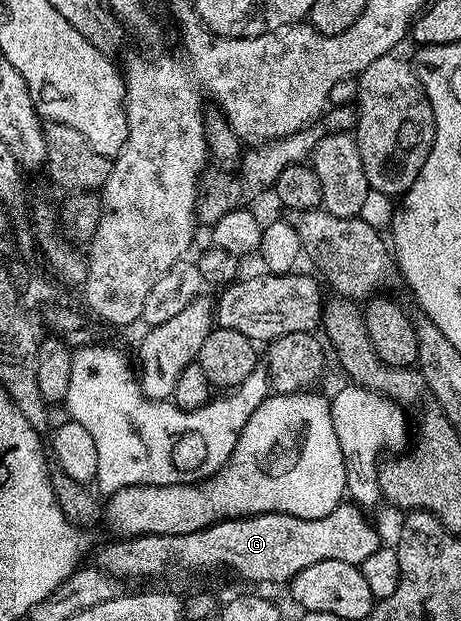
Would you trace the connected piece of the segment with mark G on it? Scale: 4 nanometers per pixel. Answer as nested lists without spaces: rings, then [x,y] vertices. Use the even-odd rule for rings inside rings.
[[[344,504],[338,506],[329,516],[320,518],[298,518],[288,514],[252,514],[246,518],[224,518],[204,530],[188,534],[141,534],[134,538],[111,540],[95,554],[94,565],[111,574],[114,578],[157,578],[170,570],[215,570],[224,566],[232,570],[239,578],[247,582],[283,582],[290,583],[301,568],[309,568],[309,564],[321,564],[321,560],[341,560],[345,564],[359,566],[367,556],[381,547],[379,534],[371,527],[371,522],[355,506]]]

